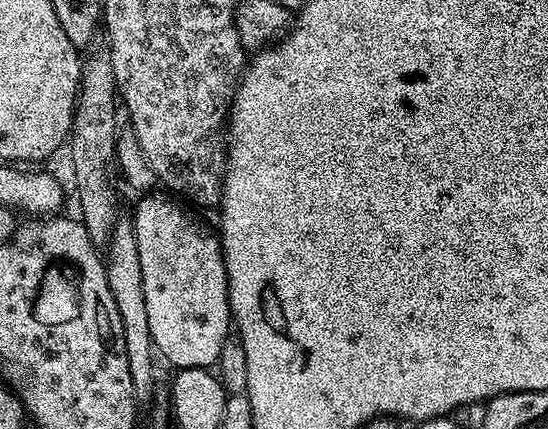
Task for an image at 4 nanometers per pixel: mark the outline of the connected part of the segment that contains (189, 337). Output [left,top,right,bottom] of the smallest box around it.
[131,194,231,370]

